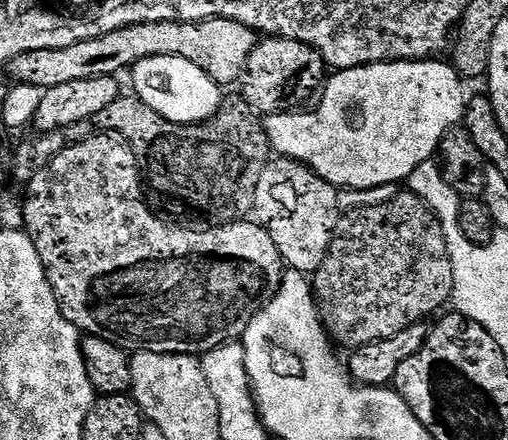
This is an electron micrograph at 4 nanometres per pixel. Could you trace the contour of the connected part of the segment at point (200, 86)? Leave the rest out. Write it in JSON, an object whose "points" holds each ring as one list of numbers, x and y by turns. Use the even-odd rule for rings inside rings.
{"points":[[147,57,132,67,131,75,133,75,134,87,132,90,137,98,163,117,167,117,167,121,203,123,212,119,216,113,222,110,222,84,215,82,211,77,207,77,207,73,203,73,203,69,199,69,199,65,191,65,191,61,187,61,183,57]]}

